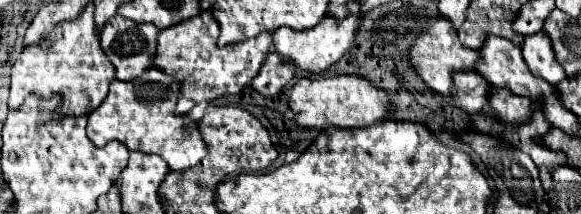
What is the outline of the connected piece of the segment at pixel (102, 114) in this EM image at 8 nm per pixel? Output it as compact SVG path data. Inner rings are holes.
M147 69L143 75L131 81L113 81L109 95L89 115L87 135L95 147L103 147L109 139L125 143L129 151L141 151L145 155L159 155L165 159L171 171L183 171L195 167L205 157L205 143L199 137L199 127L185 115L175 115L179 97L179 85L159 69Z

